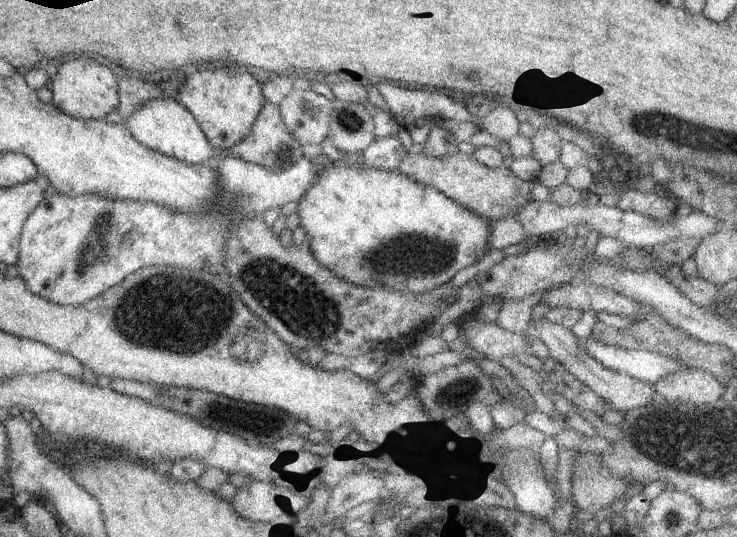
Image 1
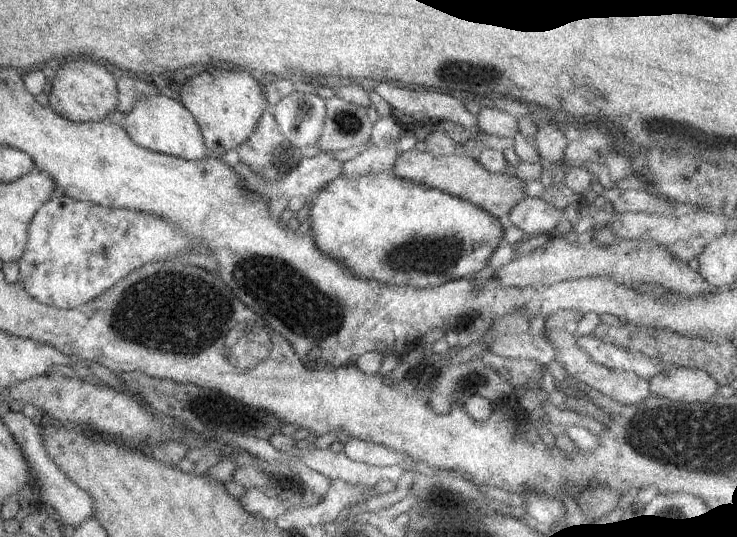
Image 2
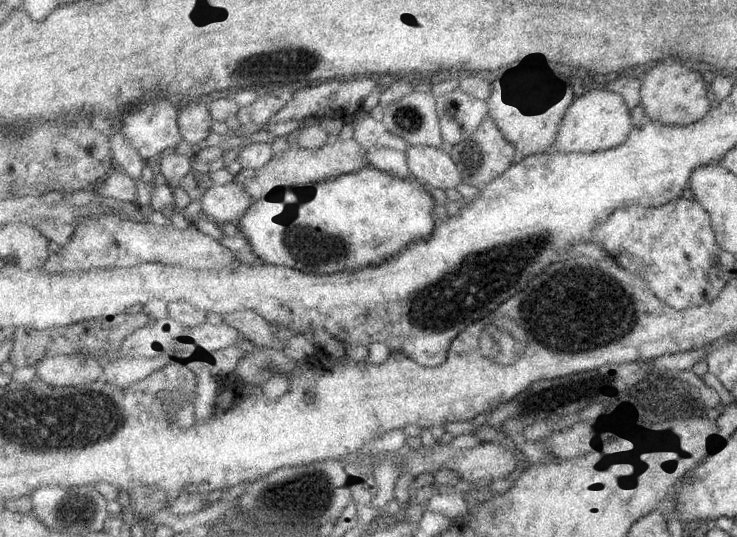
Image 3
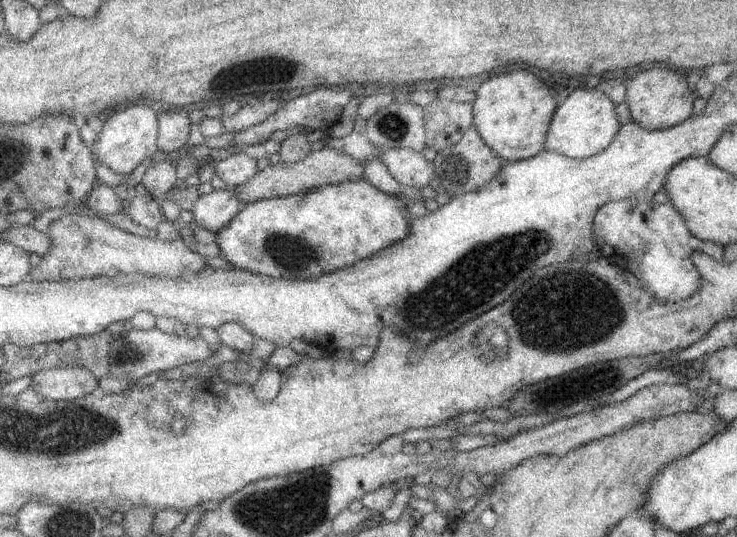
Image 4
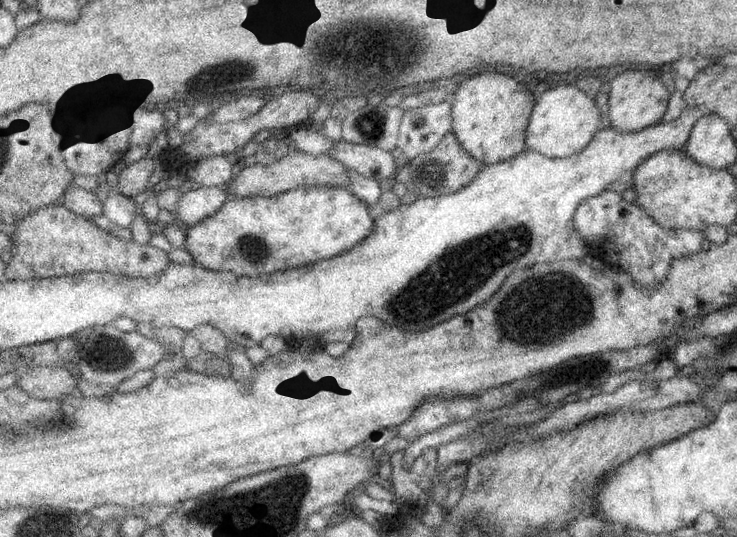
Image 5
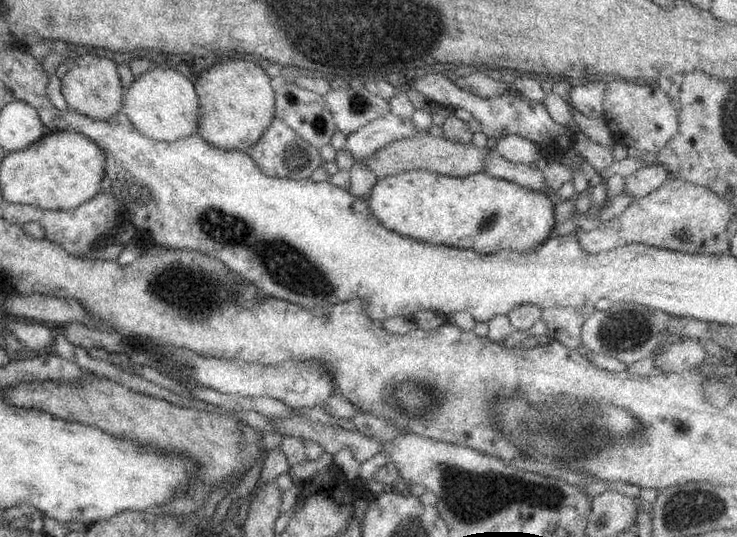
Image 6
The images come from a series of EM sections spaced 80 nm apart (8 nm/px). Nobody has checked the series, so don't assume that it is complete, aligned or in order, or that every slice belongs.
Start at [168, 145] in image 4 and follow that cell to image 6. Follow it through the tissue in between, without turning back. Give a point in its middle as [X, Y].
[585, 100]

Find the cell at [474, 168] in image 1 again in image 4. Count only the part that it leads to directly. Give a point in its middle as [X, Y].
[327, 167]

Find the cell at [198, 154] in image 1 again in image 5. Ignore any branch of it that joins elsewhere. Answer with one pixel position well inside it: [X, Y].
[565, 120]

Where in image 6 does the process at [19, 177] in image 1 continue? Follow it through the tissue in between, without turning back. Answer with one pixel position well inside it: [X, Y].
[18, 126]

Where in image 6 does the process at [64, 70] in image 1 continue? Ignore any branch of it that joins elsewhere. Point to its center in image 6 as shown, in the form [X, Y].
[92, 87]

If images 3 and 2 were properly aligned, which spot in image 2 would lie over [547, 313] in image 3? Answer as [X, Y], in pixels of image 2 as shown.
[202, 316]

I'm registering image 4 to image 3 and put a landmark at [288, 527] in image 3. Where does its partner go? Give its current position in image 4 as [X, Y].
[280, 536]

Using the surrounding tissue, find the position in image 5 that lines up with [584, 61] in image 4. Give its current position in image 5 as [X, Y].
[559, 59]

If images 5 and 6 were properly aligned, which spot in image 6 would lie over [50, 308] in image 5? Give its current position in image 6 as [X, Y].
[683, 284]

